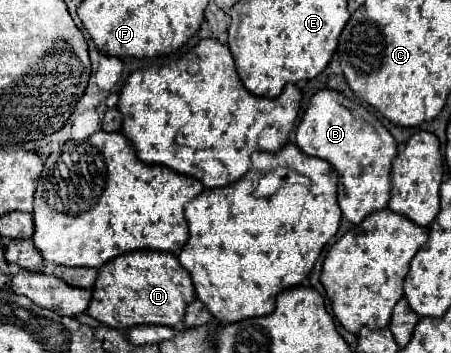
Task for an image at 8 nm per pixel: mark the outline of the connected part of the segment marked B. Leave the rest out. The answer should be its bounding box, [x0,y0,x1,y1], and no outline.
[296,90,398,224]

